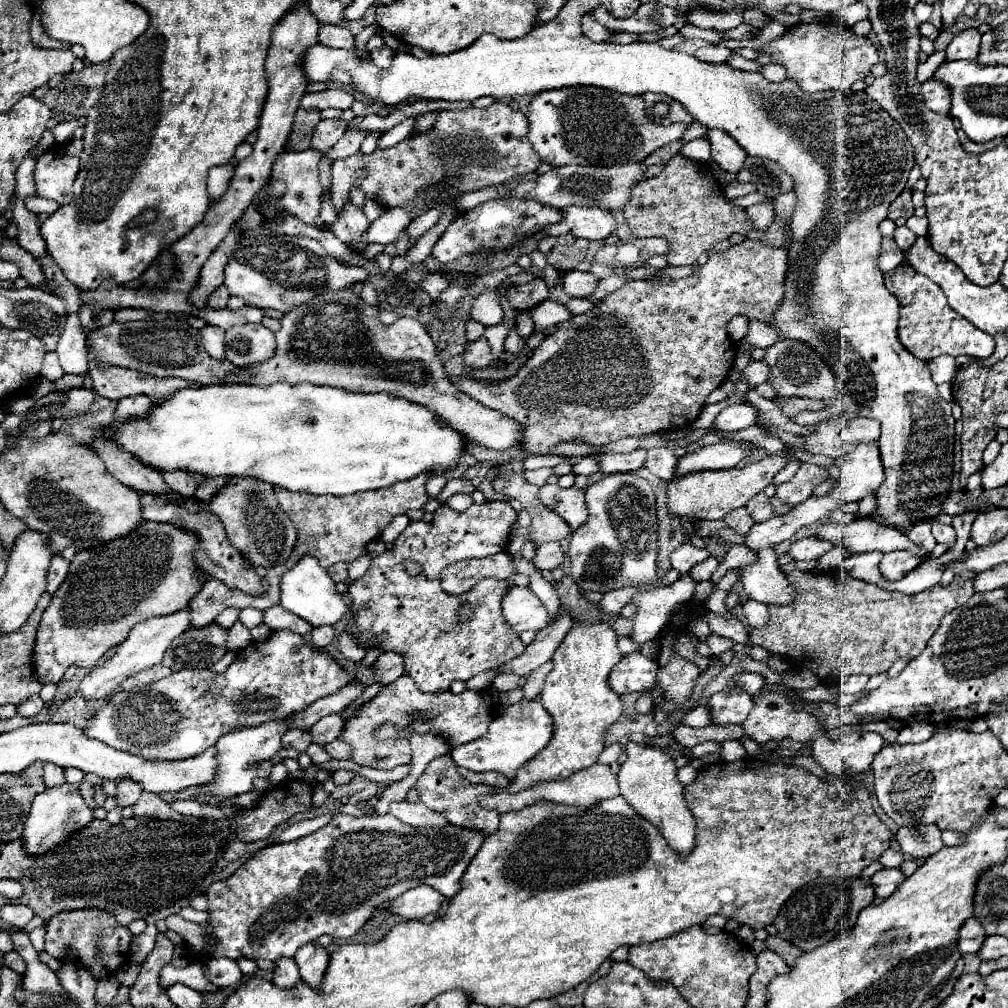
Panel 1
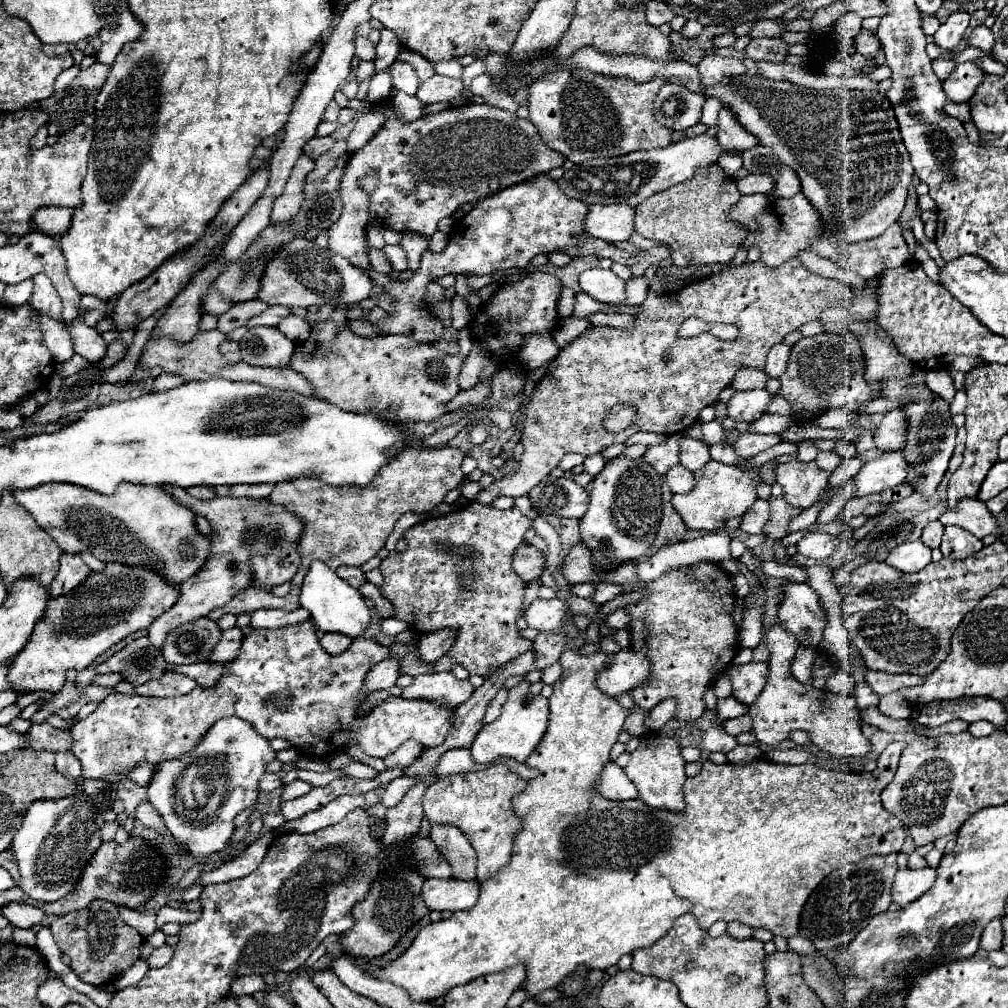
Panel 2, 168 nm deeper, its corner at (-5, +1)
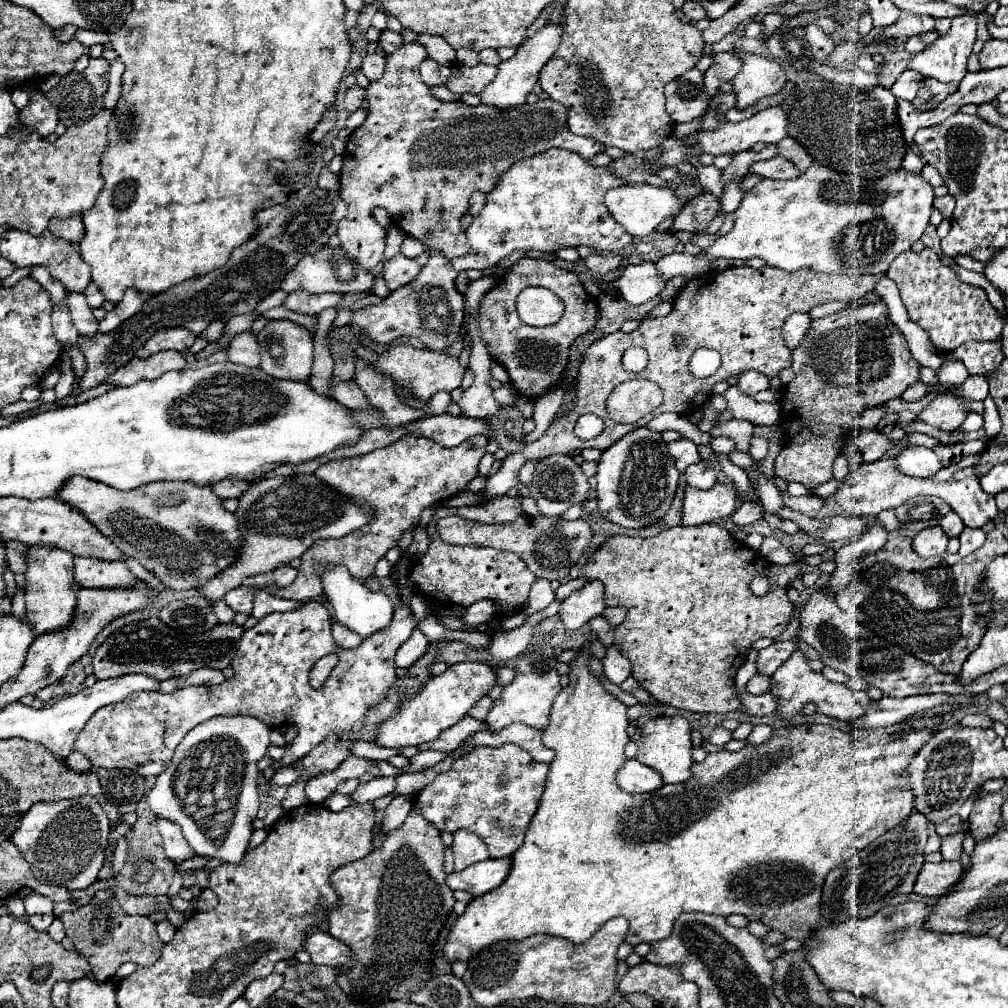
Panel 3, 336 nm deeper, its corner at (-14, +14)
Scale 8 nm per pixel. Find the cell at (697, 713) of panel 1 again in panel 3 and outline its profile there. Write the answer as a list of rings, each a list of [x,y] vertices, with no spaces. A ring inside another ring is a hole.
[[[756,673],[748,683],[748,693],[762,695],[766,691],[770,691],[770,677],[762,677],[760,673]]]

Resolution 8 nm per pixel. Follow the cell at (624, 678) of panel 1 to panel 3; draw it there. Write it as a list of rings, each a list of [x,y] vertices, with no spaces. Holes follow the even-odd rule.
[[[616,647],[608,649],[602,665],[604,665],[606,679],[610,679],[616,685],[620,685],[630,675],[630,661]]]

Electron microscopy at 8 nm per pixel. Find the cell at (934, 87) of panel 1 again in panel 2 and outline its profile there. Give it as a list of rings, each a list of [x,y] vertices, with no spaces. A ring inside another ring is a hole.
[[[965,62],[965,64],[957,64],[951,76],[941,84],[945,94],[953,102],[967,102],[973,96],[979,82],[983,80],[983,74],[985,72],[975,62]]]

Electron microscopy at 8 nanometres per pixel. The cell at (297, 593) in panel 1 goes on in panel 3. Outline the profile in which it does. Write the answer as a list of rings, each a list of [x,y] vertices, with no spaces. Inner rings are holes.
[[[338,565],[332,571],[326,571],[322,575],[322,585],[324,585],[324,595],[328,597],[328,601],[334,607],[334,617],[336,621],[340,621],[342,625],[346,625],[348,629],[352,629],[354,633],[358,633],[362,639],[370,637],[372,633],[384,629],[386,625],[390,625],[392,615],[394,615],[394,605],[392,601],[384,595],[384,593],[374,593],[370,591],[364,583],[356,581],[346,567]]]

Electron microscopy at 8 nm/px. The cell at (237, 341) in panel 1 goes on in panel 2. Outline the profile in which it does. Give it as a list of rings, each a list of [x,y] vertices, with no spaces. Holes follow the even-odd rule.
[[[257,326],[247,330],[247,334],[239,340],[241,358],[253,366],[287,366],[293,354],[295,342],[291,342],[277,328]]]

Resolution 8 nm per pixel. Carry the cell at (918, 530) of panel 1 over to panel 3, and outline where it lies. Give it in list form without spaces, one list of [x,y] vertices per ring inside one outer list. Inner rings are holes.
[[[950,511],[948,515],[944,515],[940,519],[940,527],[946,531],[948,537],[958,537],[962,533],[962,529],[964,529],[964,523],[962,523],[962,519],[954,511]]]

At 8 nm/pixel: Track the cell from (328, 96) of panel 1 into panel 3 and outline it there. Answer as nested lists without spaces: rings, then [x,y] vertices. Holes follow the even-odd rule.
[[[370,53],[370,55],[364,55],[364,61],[362,61],[362,71],[364,75],[370,79],[370,81],[378,81],[384,73],[384,67],[386,67],[386,55],[384,53]]]

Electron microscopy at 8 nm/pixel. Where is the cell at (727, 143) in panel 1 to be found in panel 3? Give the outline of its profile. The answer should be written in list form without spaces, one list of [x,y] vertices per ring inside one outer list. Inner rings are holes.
[[[734,49],[734,53],[744,63],[738,75],[732,79],[734,93],[738,97],[738,109],[748,109],[762,97],[770,97],[784,87],[786,73],[776,59],[768,59],[742,49]]]

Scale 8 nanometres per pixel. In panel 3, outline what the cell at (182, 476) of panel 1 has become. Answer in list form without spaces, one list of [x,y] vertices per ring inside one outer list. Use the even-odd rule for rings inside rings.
[[[226,479],[226,481],[218,481],[216,485],[212,485],[212,491],[214,491],[220,499],[238,499],[248,487],[250,487],[248,481]]]

